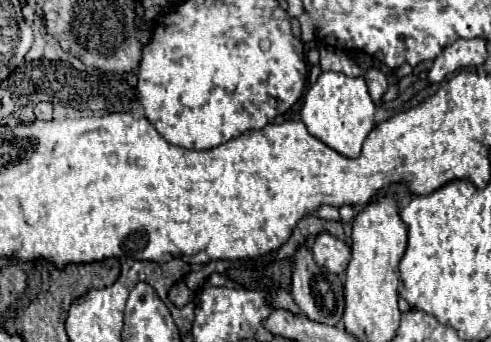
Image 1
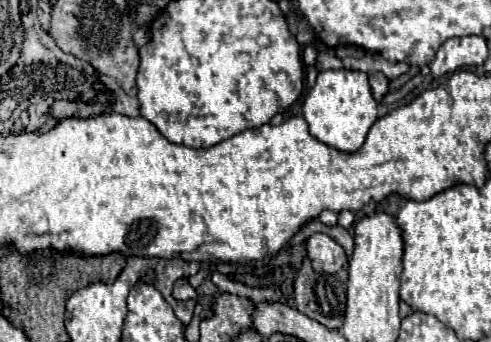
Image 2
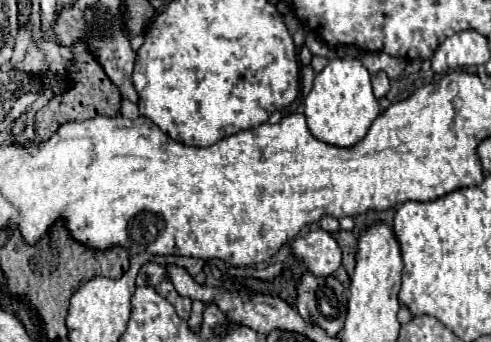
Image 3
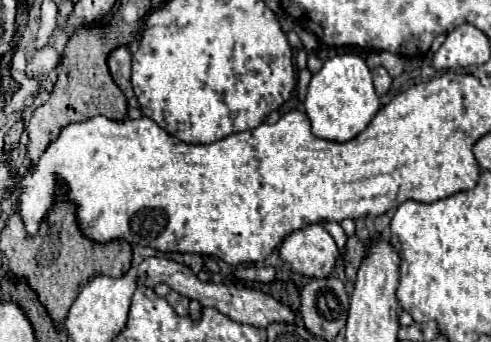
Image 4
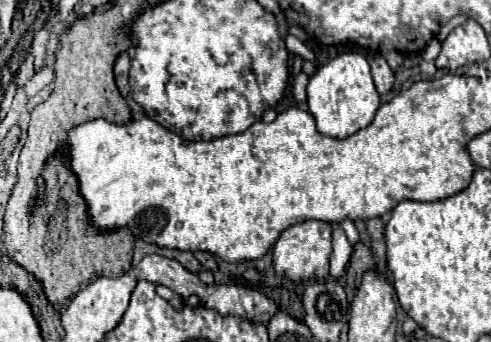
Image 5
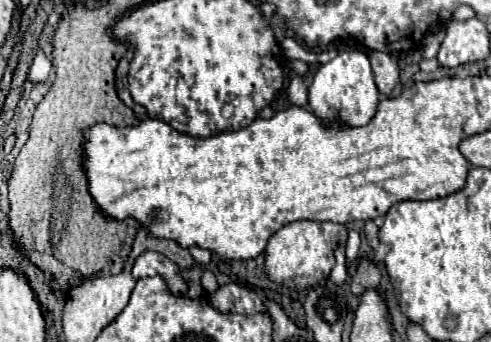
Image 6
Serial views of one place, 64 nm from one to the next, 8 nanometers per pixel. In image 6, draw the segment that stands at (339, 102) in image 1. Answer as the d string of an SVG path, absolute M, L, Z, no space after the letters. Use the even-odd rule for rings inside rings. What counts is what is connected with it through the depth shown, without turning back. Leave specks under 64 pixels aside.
M350 50L340 52L336 58L326 62L312 80L312 86L308 88L308 104L312 112L322 122L332 122L334 118L340 118L346 126L364 126L374 116L378 108L378 88L374 84L374 74L370 66L370 58L364 52Z

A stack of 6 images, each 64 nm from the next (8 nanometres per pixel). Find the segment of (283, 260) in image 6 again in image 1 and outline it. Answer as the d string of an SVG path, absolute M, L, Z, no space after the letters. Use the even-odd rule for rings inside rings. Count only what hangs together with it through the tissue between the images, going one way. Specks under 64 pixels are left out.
M322 232L316 236L314 244L312 244L312 256L314 256L314 262L322 268L326 268L328 272L332 274L340 274L346 270L350 258L352 258L352 252L350 252L350 246L346 242L340 242L336 240L332 234L328 232Z

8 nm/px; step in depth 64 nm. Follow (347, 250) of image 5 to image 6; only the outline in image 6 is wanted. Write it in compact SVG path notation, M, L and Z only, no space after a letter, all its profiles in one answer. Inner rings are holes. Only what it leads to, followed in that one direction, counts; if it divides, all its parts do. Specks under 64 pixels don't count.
M344 246L336 248L336 264L332 268L332 274L330 274L330 280L336 284L336 286L342 286L346 282L346 276L348 276L348 270L344 266Z

